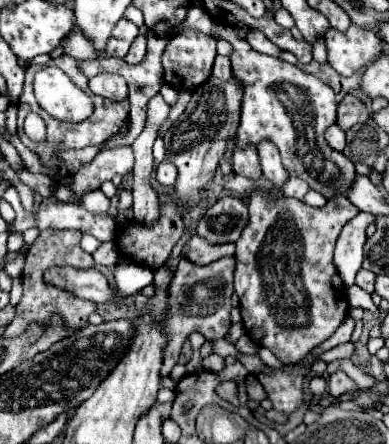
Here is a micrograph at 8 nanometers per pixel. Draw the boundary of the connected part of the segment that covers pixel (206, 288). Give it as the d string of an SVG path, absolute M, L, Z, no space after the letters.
M222 257L210 265L196 265L188 259L180 259L176 275L170 285L170 309L168 319L164 325L168 345L164 351L164 365L162 365L162 377L170 377L172 367L178 363L182 343L188 339L190 333L198 331L208 341L222 339L228 333L230 327L230 297L234 293L232 289L232 277L234 277L236 259L234 257Z

